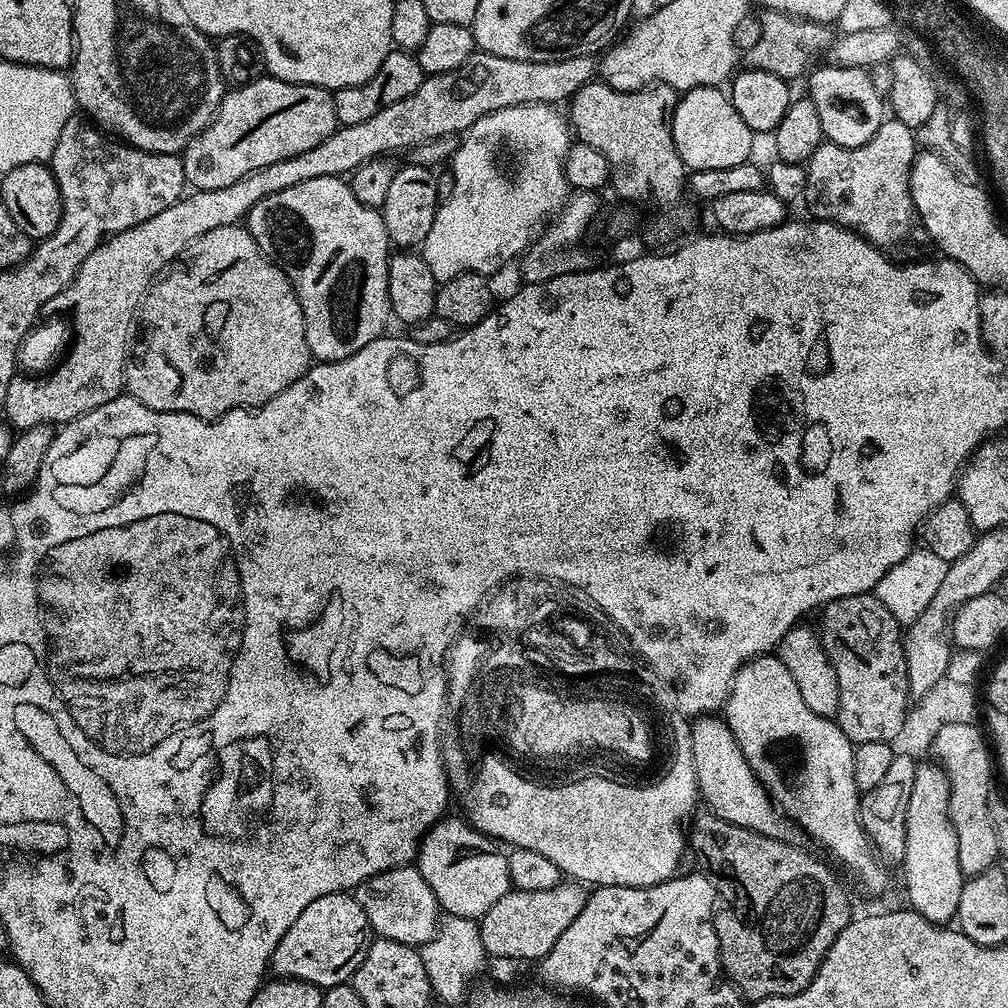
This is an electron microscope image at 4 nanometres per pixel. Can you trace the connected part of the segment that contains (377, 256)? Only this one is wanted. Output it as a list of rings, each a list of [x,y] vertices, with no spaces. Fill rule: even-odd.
[[[339,176],[310,178],[310,182],[270,194],[249,210],[246,227],[262,254],[290,278],[302,306],[308,350],[317,361],[345,360],[350,354],[358,354],[362,346],[385,335],[387,328],[384,327],[392,316],[388,293],[388,231],[377,209],[354,198],[347,179]]]

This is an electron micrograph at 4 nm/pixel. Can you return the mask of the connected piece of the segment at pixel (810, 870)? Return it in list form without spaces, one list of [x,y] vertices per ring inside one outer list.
[[[707,810],[698,812],[690,820],[690,848],[696,851],[701,864],[699,867],[716,891],[716,910],[712,921],[718,934],[720,967],[727,983],[748,1002],[793,996],[806,990],[838,934],[842,934],[842,930],[854,919],[852,904],[839,878],[822,861],[796,848],[800,846],[795,843],[734,826]]]

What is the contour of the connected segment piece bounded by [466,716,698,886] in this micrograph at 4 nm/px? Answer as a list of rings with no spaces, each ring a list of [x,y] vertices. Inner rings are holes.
[[[687,716],[680,720],[680,728],[676,728],[676,748],[680,748],[680,752],[676,752],[676,764],[672,772],[668,772],[668,780],[656,784],[656,788],[643,790],[612,788],[612,784],[604,784],[604,780],[584,780],[584,784],[572,784],[572,788],[532,788],[532,784],[524,784],[524,780],[516,780],[508,768],[492,768],[492,772],[484,772],[480,784],[468,792],[467,823],[497,842],[543,854],[565,877],[588,886],[652,886],[669,880],[677,875],[679,868],[676,867],[684,856],[684,848],[686,852],[686,821],[693,811],[692,803],[698,800],[692,725]]]

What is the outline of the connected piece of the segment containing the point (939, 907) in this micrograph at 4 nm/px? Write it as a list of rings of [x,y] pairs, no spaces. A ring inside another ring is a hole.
[[[921,763],[916,769],[914,786],[908,795],[906,814],[906,854],[904,888],[908,891],[911,911],[922,914],[931,924],[947,925],[955,921],[958,898],[966,879],[958,866],[958,838],[948,816],[948,784],[939,763]]]

